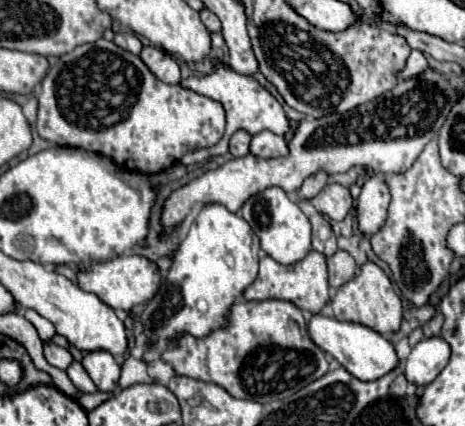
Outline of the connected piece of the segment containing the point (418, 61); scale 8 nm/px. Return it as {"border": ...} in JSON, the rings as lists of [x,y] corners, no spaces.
{"border":[[[412,50],[412,54],[410,54],[410,58],[406,62],[406,68],[398,74],[398,78],[406,80],[410,76],[418,76],[418,74],[422,74],[422,70],[426,70],[426,66],[428,66],[426,56],[420,50]]]}

